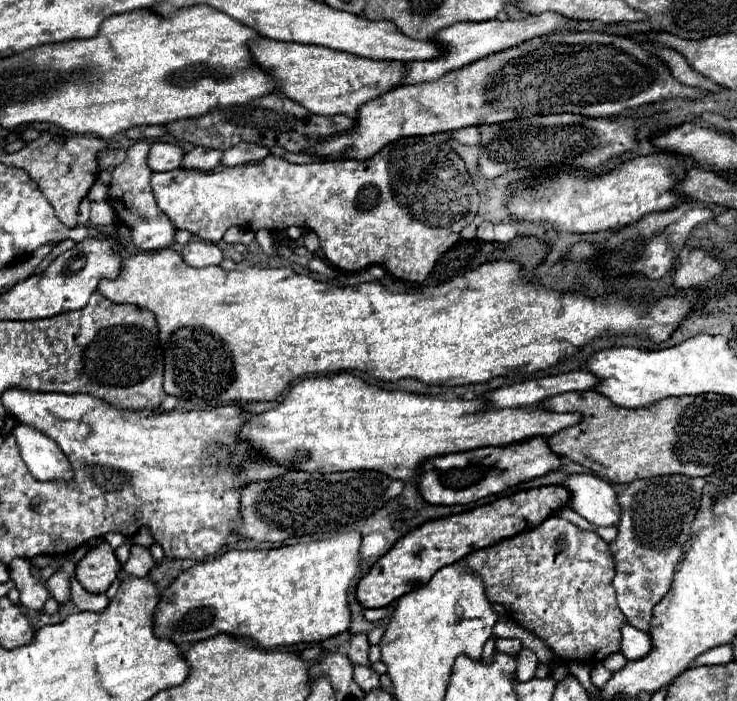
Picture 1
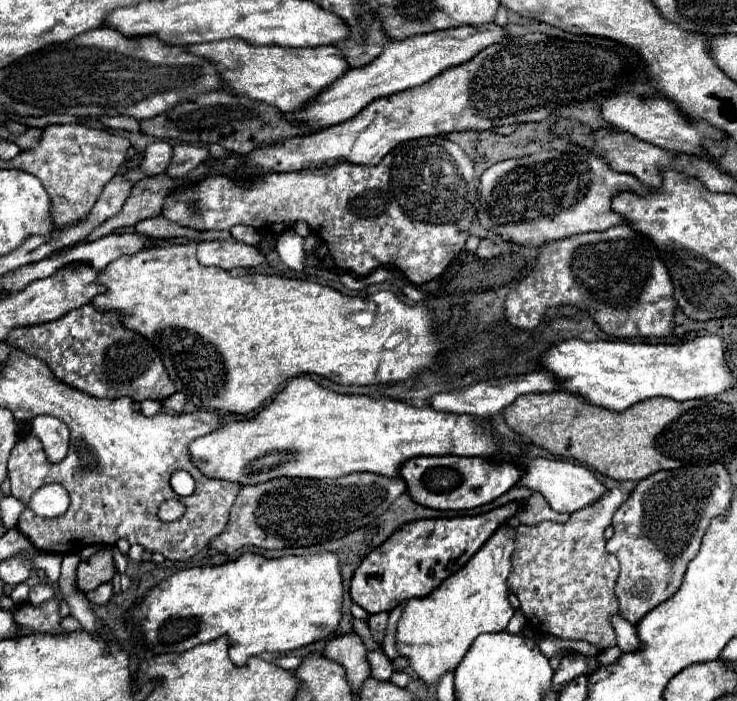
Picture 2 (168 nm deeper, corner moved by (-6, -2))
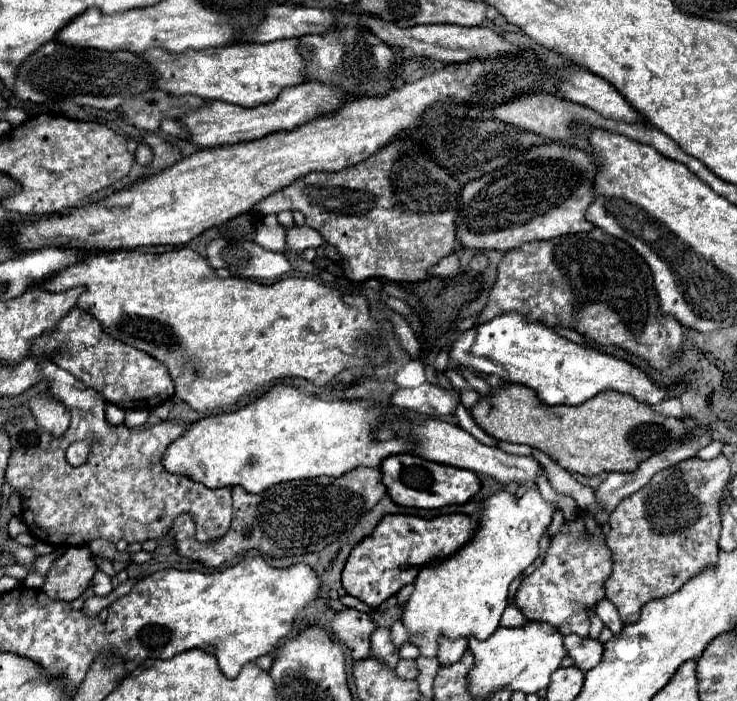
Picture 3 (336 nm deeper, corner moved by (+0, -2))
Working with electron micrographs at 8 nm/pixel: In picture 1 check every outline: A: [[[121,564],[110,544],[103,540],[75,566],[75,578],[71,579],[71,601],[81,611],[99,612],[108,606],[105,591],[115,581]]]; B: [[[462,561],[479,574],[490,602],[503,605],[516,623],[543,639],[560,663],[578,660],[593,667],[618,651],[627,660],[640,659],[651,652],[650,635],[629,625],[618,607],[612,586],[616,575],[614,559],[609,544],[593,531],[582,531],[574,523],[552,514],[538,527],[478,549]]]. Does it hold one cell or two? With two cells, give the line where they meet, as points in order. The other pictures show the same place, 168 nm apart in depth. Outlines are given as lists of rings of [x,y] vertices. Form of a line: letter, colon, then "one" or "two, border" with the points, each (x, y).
A: two, border (74, 578), (90, 592), (104, 592)
B: two, border (626, 622), (620, 628), (621, 641), (619, 650)

